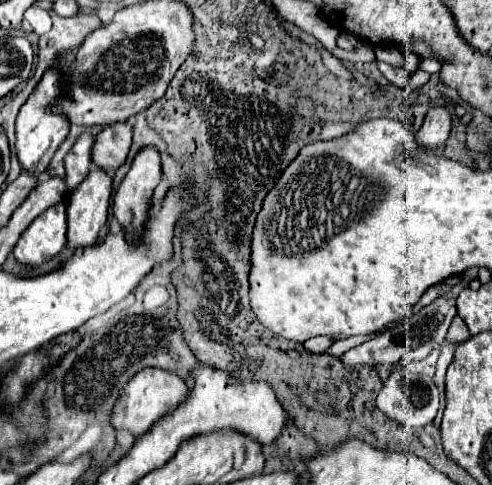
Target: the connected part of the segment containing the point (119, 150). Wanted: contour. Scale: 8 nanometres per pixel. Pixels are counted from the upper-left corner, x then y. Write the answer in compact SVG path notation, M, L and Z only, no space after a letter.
M116 122L104 126L104 130L96 136L92 146L92 162L108 174L114 174L128 156L132 144L132 126L126 122Z

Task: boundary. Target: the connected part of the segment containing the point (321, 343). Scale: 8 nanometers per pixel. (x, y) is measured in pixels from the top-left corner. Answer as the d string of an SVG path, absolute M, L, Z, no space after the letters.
M316 336L316 338L310 338L306 340L302 346L308 350L308 352L316 352L316 354L322 354L334 340L328 338L328 336Z

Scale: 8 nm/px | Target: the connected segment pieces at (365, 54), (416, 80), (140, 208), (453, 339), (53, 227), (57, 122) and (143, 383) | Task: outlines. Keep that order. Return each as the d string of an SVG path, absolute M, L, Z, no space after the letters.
M362 44L353 51L345 51L336 47L331 54L340 60L348 60L351 62L372 62L376 60L373 47Z
M418 69L410 78L404 90L407 94L417 91L424 84L426 84L430 79L430 74Z
M148 146L148 148L142 148L138 152L138 156L134 158L132 166L130 166L130 172L124 176L124 180L120 182L116 194L114 194L114 206L112 206L112 214L116 216L120 228L124 230L126 238L130 244L136 244L140 238L142 238L142 232L144 232L144 224L148 220L148 210L150 210L150 198L152 198L152 192L154 188L158 186L160 182L160 176L162 176L162 168L160 168L160 154L156 152L156 148Z
M456 316L450 330L448 330L448 334L446 334L446 338L444 338L444 342L442 342L442 346L446 346L446 344L462 344L462 342L466 342L468 336L470 336L470 332L468 332L466 324L462 322L462 318Z
M56 204L40 214L16 242L12 256L16 264L26 268L38 268L52 256L56 256L66 244L66 204Z
M56 68L48 70L16 118L16 144L14 144L16 156L18 156L22 170L36 178L40 178L48 170L48 164L50 164L54 152L64 142L64 138L68 136L68 130L70 130L70 122L52 114L48 108L58 94L58 84L60 84L60 74L56 72Z
M156 368L140 370L140 374L130 378L128 386L124 386L124 390L118 394L118 400L114 402L114 408L112 408L110 424L114 426L114 430L128 430L132 432L132 436L138 438L148 428L152 428L152 424L158 422L164 414L174 410L174 406L184 402L186 394L188 394L188 388L184 380L178 378L176 374L168 374Z

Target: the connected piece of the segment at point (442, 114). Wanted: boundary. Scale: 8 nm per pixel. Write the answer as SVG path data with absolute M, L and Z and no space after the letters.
M434 106L428 110L428 114L424 118L424 124L422 124L420 132L416 134L416 142L418 142L418 146L436 148L448 140L450 130L452 130L450 110L444 106Z

